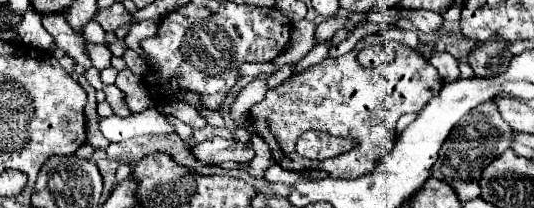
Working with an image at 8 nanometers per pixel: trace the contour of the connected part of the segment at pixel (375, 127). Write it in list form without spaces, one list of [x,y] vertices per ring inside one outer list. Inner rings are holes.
[[[380,34],[368,35],[360,39],[346,55],[334,59],[330,57],[286,79],[278,87],[270,89],[266,97],[252,107],[252,133],[264,139],[278,165],[290,171],[324,169],[330,173],[330,177],[360,177],[362,173],[374,169],[374,161],[384,157],[394,147],[398,117],[410,111],[420,111],[434,95],[440,93],[444,81],[440,79],[438,71],[426,57],[420,55],[418,49],[406,45],[394,43],[396,59],[390,65],[382,65],[374,71],[362,69],[356,61],[356,53],[364,47],[380,43],[384,43]],[[308,129],[324,131],[336,137],[348,137],[354,139],[356,145],[348,153],[332,159],[304,159],[294,147],[296,139]]]

